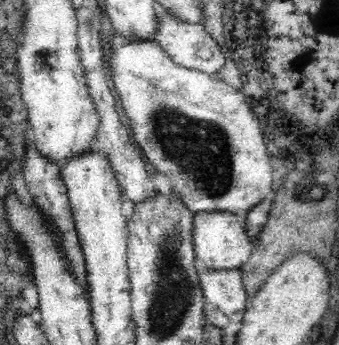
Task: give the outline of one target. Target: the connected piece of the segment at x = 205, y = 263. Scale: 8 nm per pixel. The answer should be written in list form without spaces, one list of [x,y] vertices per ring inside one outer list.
[[[263,199],[249,211],[245,219],[225,212],[196,213],[192,242],[198,266],[206,272],[239,270],[243,267],[249,261],[255,238],[265,227],[272,207],[273,200]]]

